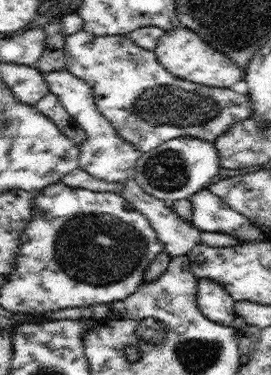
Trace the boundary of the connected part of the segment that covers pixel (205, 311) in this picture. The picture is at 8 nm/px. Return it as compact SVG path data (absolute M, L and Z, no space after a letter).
M203 277L197 281L197 304L202 316L229 326L235 319L237 303L217 281Z

